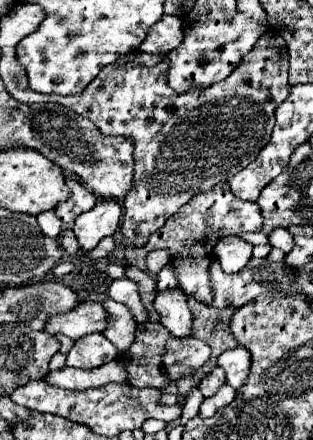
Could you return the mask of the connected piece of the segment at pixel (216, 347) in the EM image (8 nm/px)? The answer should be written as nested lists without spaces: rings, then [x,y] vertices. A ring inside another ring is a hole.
[[[187,295],[189,307],[193,311],[193,327],[191,327],[191,335],[195,335],[197,339],[203,339],[209,347],[211,347],[211,359],[199,369],[197,377],[189,379],[188,376],[176,383],[179,395],[187,397],[187,393],[191,389],[197,387],[197,383],[211,373],[217,367],[217,357],[227,351],[227,349],[235,349],[237,341],[229,331],[229,319],[235,313],[235,307],[225,307],[225,309],[215,309],[207,303],[199,303],[195,299],[191,299],[191,295]]]

